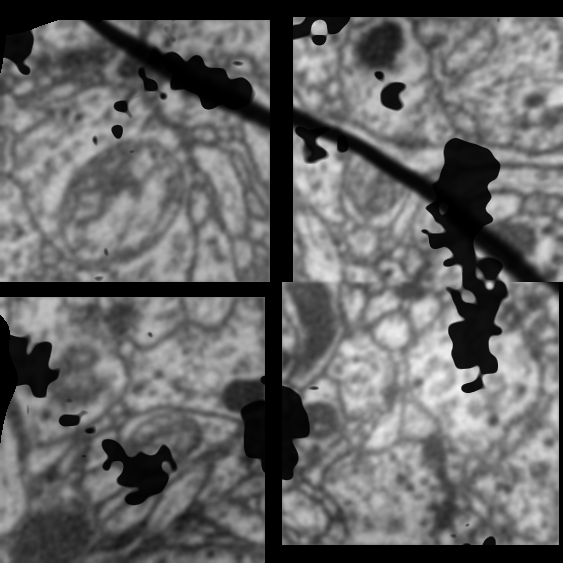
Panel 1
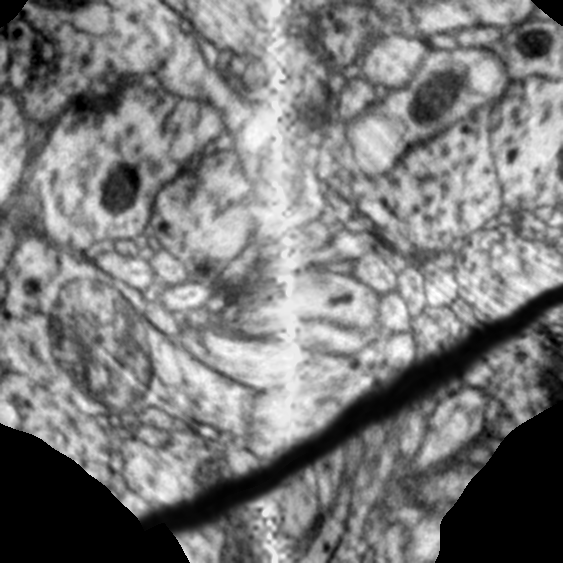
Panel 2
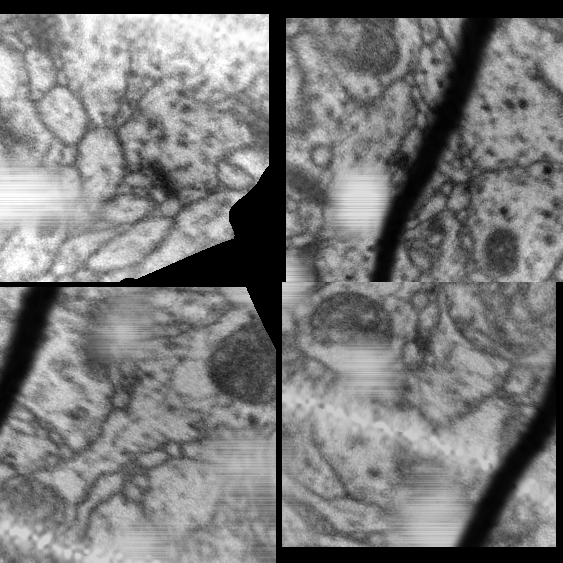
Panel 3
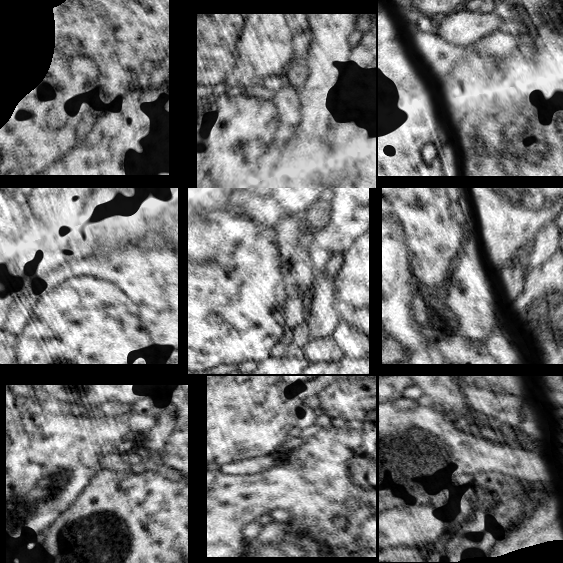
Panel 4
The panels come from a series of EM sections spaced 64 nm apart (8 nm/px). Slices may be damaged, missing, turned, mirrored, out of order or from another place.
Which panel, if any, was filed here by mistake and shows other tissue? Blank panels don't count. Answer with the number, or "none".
none

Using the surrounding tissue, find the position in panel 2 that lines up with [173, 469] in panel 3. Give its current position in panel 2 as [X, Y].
[206, 24]

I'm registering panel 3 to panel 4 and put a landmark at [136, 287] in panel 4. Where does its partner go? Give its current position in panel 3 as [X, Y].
[555, 147]

